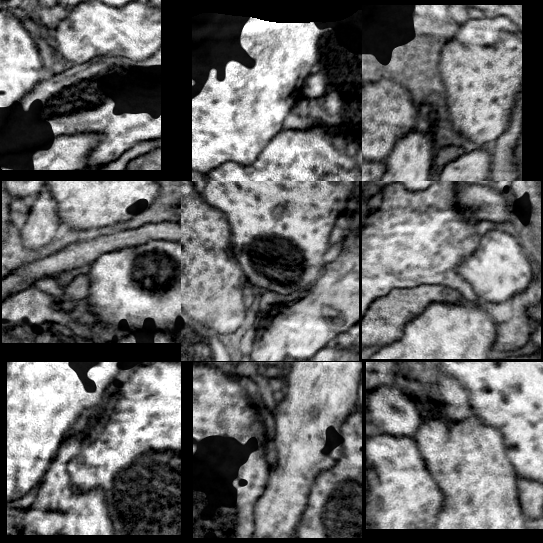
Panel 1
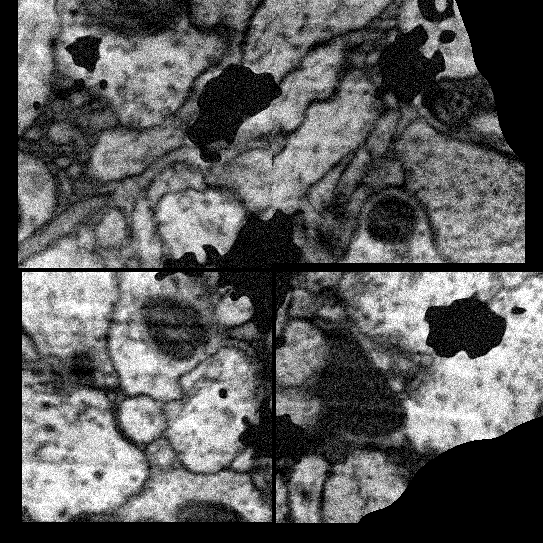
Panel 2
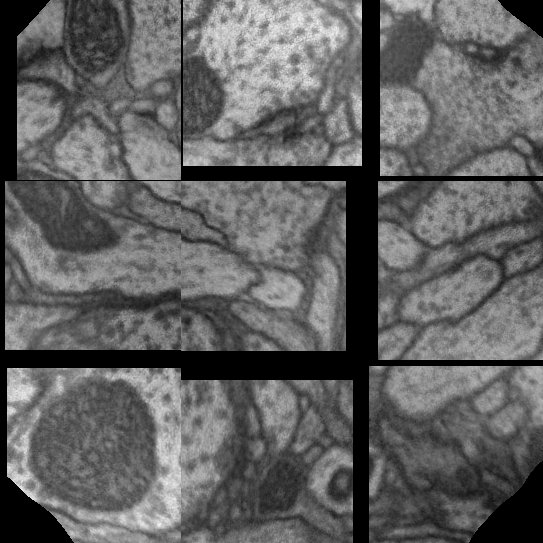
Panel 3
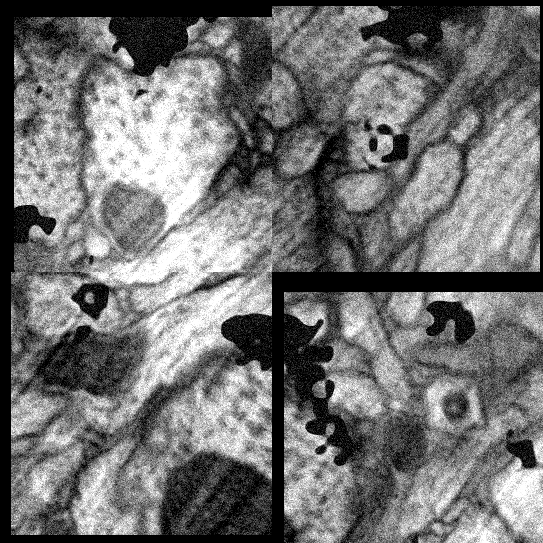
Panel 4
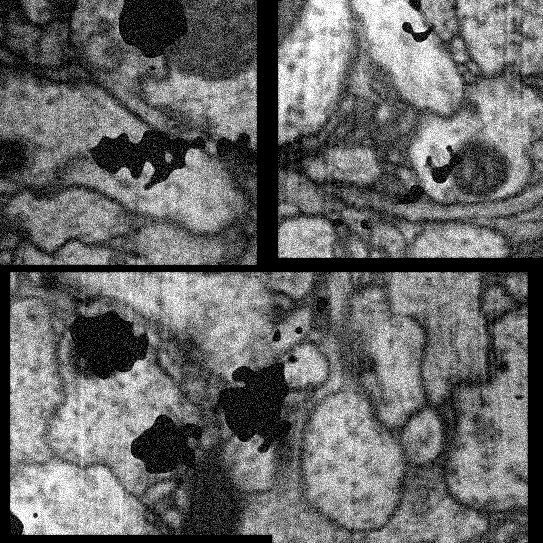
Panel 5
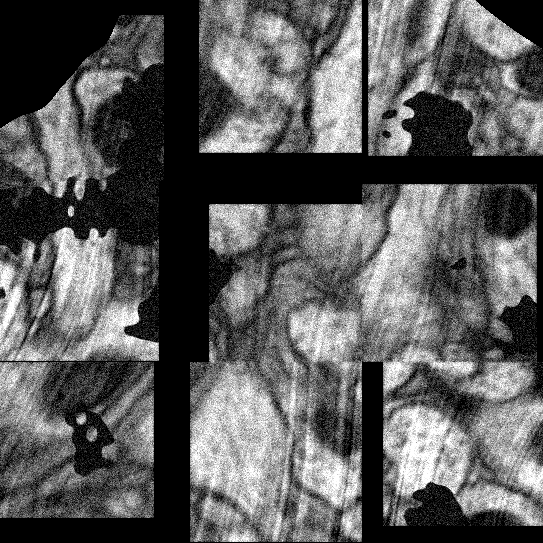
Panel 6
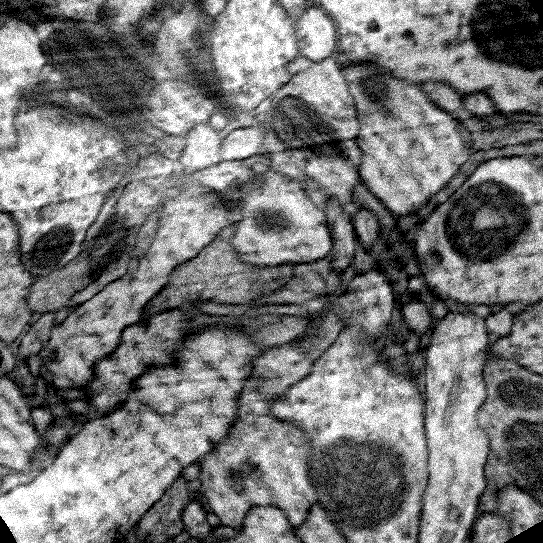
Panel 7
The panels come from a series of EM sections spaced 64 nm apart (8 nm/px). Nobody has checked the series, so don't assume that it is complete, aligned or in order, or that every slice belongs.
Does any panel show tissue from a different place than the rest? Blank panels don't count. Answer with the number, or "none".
none

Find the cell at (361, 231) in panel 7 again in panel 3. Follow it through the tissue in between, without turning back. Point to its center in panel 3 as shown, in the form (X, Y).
(388, 346)

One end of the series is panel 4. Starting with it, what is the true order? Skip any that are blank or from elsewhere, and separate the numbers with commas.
4, 3, 1, 5, 6, 2, 7

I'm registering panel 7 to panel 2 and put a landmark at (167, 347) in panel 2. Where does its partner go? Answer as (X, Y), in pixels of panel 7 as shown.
(304, 106)

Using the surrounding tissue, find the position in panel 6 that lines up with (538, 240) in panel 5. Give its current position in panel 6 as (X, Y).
(93, 489)

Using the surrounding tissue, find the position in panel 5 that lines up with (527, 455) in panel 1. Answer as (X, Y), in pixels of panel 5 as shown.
(511, 347)

